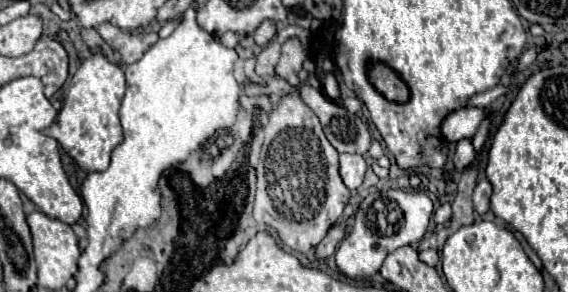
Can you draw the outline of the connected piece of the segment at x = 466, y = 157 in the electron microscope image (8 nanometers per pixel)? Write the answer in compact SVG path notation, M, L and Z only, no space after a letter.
M461 139L461 141L457 143L457 151L455 151L455 157L453 157L455 169L457 169L457 171L463 171L473 159L475 159L475 151L473 151L473 147L471 147L471 141L469 141L469 139Z

